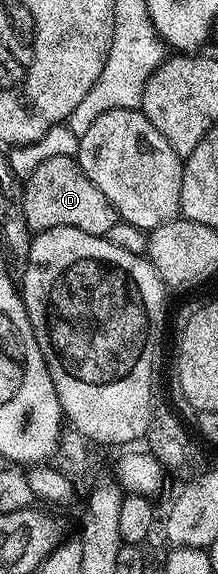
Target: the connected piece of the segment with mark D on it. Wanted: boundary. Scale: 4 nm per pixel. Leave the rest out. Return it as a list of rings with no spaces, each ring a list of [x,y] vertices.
[[[52,156],[52,160],[44,160],[44,164],[40,164],[32,176],[25,178],[20,197],[24,220],[31,232],[63,226],[105,236],[108,228],[120,220],[108,196],[104,196],[104,192],[100,192],[100,188],[96,188],[88,176],[84,176],[77,157]]]

